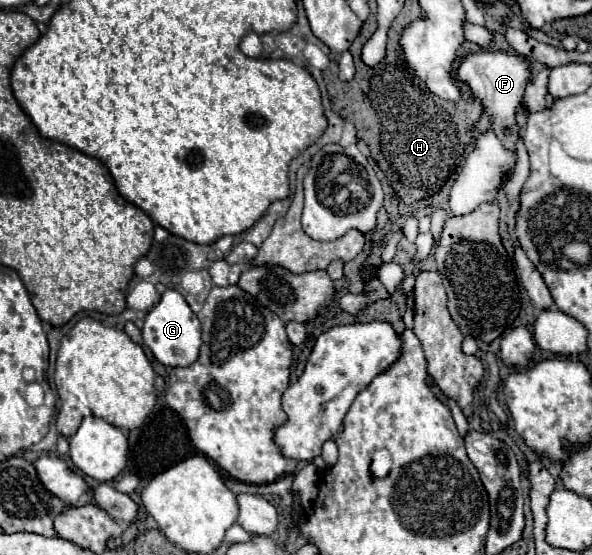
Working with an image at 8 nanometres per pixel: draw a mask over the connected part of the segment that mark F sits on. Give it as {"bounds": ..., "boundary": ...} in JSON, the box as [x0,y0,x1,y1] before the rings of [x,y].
{"bounds":[455,50,531,152],"boundary":[[[479,50],[467,54],[457,70],[455,80],[463,82],[471,90],[471,98],[479,100],[483,106],[483,112],[489,116],[489,128],[495,132],[495,136],[501,140],[503,148],[509,152],[515,152],[515,144],[519,140],[519,124],[517,124],[517,108],[525,106],[525,88],[531,82],[531,64],[527,58],[503,50]]]}

